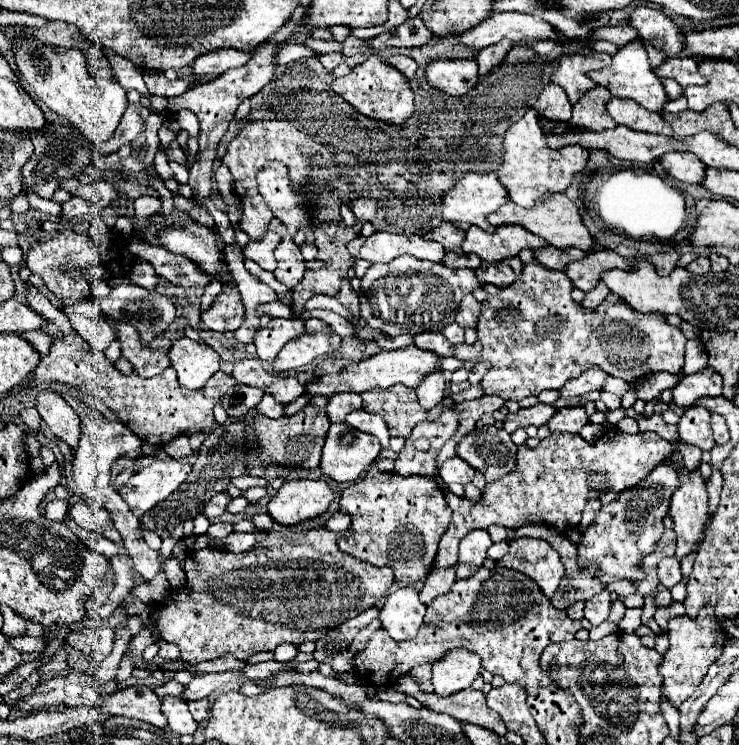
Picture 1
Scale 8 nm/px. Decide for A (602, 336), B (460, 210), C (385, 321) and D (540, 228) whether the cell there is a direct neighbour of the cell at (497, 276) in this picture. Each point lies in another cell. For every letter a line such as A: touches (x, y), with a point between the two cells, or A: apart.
A: touches (516, 279)
B: apart
C: touches (478, 277)
D: apart

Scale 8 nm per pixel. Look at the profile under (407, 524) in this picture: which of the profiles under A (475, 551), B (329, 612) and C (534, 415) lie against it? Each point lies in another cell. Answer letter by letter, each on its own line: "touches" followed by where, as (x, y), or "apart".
A: apart
B: touches (360, 559)
C: apart

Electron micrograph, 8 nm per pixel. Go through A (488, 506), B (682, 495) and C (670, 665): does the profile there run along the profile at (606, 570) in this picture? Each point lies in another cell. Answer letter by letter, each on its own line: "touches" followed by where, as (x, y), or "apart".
A: touches (643, 479)
B: touches (675, 492)
C: apart

